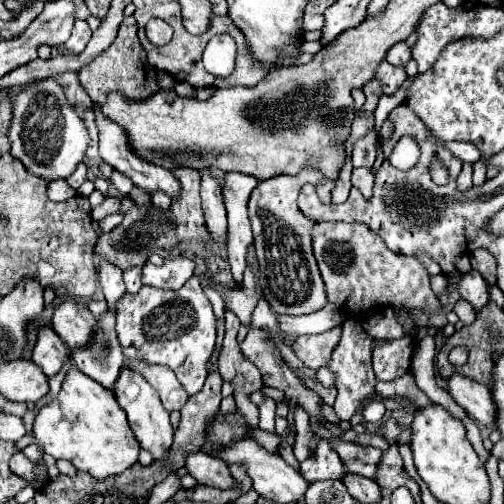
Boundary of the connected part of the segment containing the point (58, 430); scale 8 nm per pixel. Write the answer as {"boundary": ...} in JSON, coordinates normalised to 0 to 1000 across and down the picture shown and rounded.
{"boundary":[[[139,732],[107,800],[79,808],[67,831],[67,863],[83,879],[87,899],[139,915],[155,935],[171,935],[187,950],[234,942],[274,915],[278,883],[222,772],[202,768],[155,732]]]}

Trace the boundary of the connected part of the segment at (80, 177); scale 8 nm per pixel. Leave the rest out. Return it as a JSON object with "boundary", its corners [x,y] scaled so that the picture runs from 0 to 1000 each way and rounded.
{"boundary":[[[159,323],[159,327],[151,331],[151,339],[147,339],[131,359],[135,359],[135,367],[139,367],[143,375],[155,375],[155,371],[171,359],[171,327]]]}

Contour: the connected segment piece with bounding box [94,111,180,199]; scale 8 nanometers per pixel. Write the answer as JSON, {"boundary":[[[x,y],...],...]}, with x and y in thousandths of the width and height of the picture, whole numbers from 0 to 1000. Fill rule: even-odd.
{"boundary":[[[187,220],[190,224],[190,248],[198,256],[198,312],[218,327],[226,331],[230,339],[254,347],[282,379],[290,379],[294,387],[310,383],[310,379],[325,379],[337,395],[349,395],[357,387],[357,359],[345,351],[341,339],[329,339],[321,331],[310,331],[286,315],[278,315],[254,288],[254,272],[250,272],[250,260],[242,252],[234,252],[230,244],[214,240],[198,220]]]}

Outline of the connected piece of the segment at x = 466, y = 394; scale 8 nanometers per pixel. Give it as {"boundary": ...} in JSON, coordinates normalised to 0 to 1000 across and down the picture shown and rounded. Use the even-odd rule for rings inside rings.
{"boundary":[[[901,744],[889,752],[889,776],[901,788],[901,796],[921,808],[921,815],[948,835],[952,843],[980,847],[984,839],[984,800],[976,792],[972,768],[944,760],[929,748]]]}

